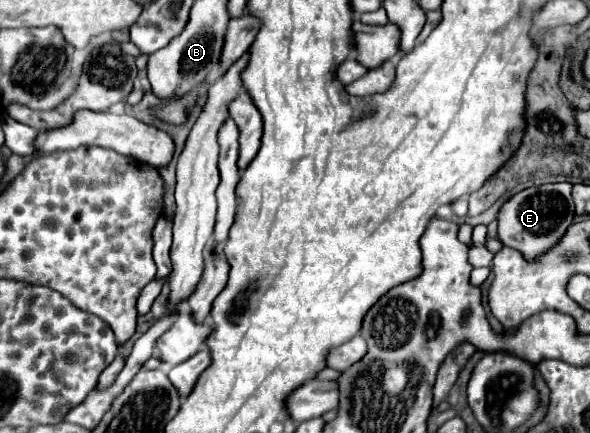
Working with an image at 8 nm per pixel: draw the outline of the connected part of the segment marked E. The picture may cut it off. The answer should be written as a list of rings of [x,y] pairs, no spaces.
[[[550,183],[550,185],[540,185],[540,187],[528,187],[516,195],[512,195],[498,213],[498,237],[522,255],[526,259],[534,259],[548,247],[556,245],[560,241],[560,235],[570,227],[574,221],[574,211],[572,211],[572,197],[570,197],[570,183]]]

